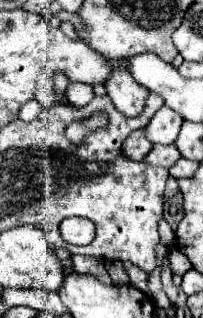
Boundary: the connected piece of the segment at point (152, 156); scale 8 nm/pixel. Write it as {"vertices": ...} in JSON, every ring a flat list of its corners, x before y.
{"vertices":[[174,144,170,146,152,146,152,150,148,152,148,156,144,158,148,164,152,166,162,166,162,168,170,168,176,164,176,160,180,158,180,152]]}

